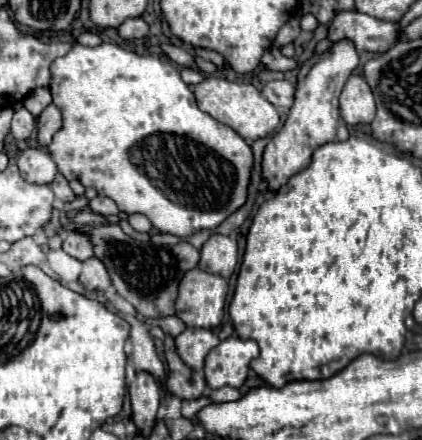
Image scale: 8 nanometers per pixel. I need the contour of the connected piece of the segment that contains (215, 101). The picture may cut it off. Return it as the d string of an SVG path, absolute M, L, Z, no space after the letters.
M208 75L202 83L196 85L194 95L202 111L212 115L216 121L232 127L246 141L254 141L254 139L270 135L280 123L280 115L276 107L270 101L266 101L254 85L248 85L248 83L232 83L222 77Z

